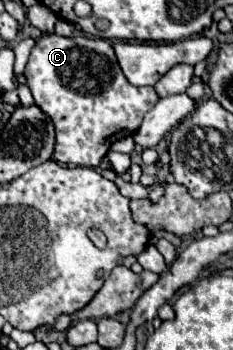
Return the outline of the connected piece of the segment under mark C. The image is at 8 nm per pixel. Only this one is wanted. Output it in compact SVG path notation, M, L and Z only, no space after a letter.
M42 35L32 47L30 59L24 69L26 85L34 95L34 105L42 109L42 113L56 127L56 145L54 159L64 165L82 165L82 167L98 167L102 157L108 153L110 145L122 137L132 135L142 117L156 105L158 95L154 87L134 87L124 77L114 49L106 39L88 39L88 51L80 47L72 37L62 35Z

